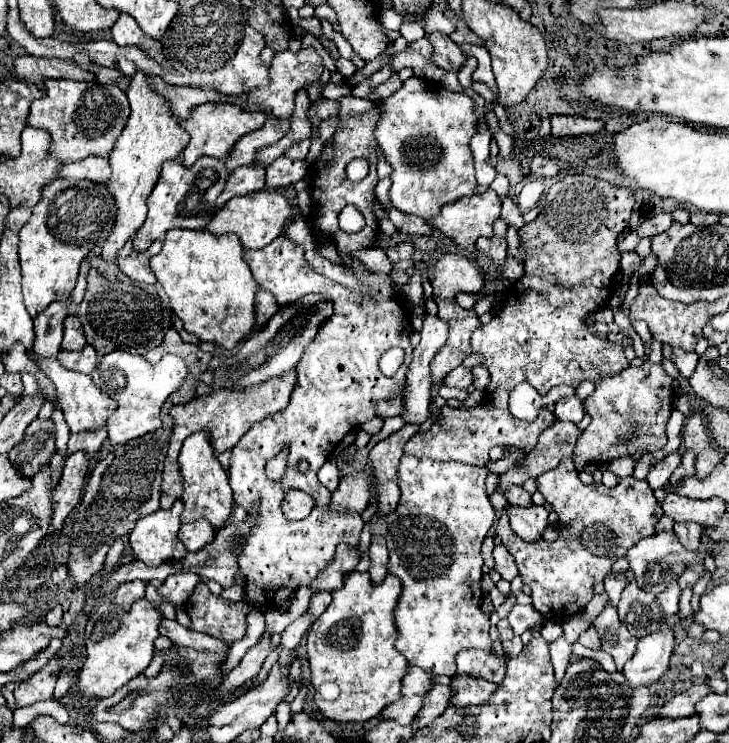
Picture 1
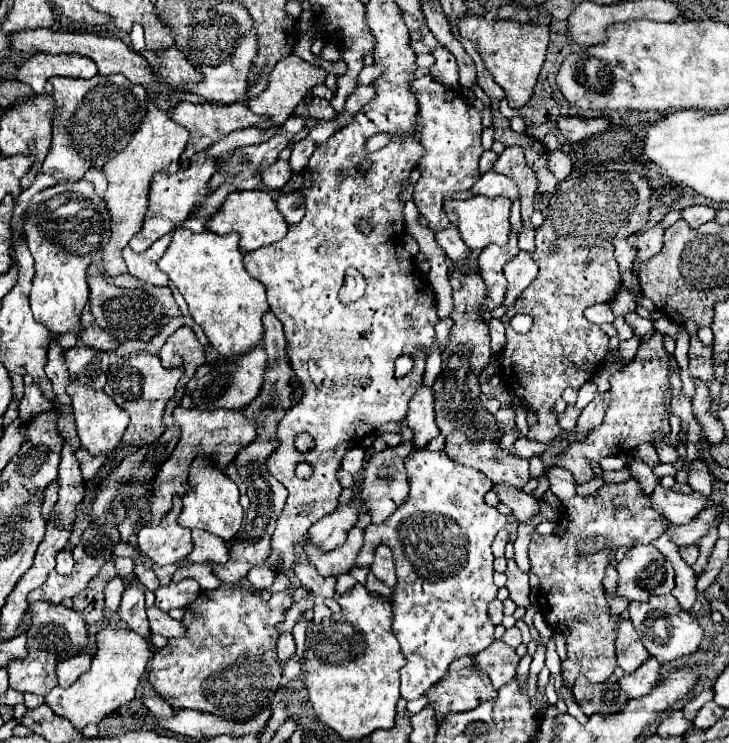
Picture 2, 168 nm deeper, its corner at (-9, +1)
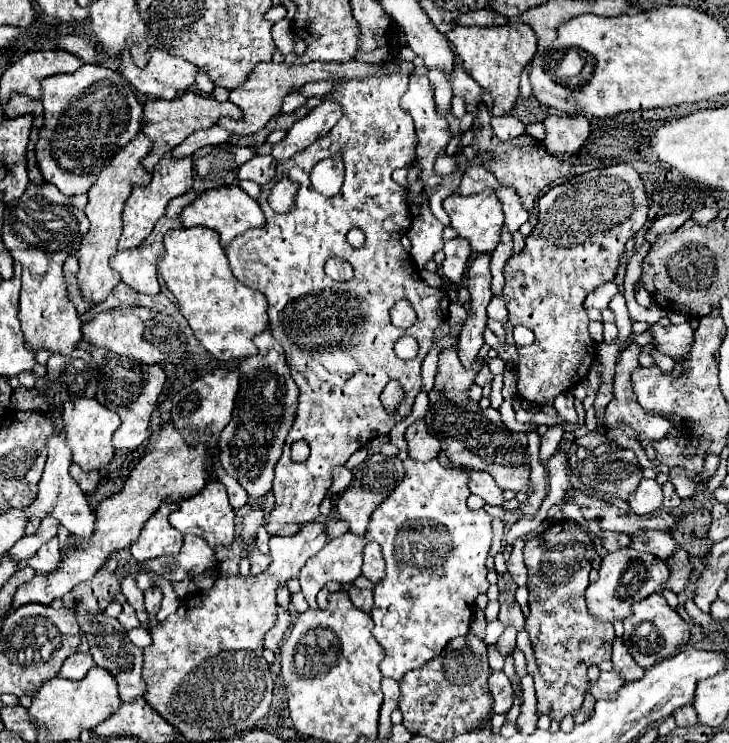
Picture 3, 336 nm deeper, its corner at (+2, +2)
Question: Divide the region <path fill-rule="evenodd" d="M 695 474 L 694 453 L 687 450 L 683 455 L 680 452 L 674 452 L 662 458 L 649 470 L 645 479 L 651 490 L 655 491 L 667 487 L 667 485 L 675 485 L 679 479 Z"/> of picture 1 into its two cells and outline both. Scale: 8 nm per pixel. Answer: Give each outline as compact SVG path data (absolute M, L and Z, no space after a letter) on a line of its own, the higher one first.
M687 450L685 454L683 454L682 463L676 471L674 472L673 478L670 479L669 485L675 485L679 479L684 479L684 477L688 477L690 475L696 474L696 467L694 461L694 453L692 451Z
M680 452L668 454L668 456L662 458L660 462L656 463L656 465L649 470L645 479L652 491L665 488L669 485L676 468L682 463L682 458L683 455L680 454Z

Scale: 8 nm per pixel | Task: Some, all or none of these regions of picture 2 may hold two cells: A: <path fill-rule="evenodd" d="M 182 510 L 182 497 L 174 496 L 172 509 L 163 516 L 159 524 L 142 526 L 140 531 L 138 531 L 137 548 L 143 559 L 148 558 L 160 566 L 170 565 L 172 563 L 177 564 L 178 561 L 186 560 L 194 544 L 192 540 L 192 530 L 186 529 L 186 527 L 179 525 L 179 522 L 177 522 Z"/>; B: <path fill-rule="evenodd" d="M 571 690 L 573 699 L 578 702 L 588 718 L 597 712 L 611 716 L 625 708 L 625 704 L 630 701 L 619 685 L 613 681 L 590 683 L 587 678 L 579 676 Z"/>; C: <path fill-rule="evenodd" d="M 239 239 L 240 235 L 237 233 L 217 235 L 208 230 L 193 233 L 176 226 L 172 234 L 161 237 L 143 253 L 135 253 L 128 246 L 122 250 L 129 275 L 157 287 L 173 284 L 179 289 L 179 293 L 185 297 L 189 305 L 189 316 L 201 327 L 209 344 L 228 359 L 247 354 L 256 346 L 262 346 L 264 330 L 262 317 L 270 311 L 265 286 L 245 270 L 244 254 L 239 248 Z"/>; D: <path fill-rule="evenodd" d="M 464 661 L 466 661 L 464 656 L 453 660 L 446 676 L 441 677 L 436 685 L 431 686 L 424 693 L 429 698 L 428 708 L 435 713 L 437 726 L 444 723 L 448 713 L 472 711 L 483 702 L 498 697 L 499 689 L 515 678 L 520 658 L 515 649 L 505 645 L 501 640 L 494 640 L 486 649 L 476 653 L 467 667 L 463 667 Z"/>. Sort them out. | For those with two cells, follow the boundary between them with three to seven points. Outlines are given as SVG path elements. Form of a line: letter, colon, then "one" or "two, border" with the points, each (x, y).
A: one
B: one
C: two, border (172, 234), (168, 245), (157, 262), (157, 265), (167, 275), (171, 283)
D: two, border (472, 661), (486, 674), (497, 692)

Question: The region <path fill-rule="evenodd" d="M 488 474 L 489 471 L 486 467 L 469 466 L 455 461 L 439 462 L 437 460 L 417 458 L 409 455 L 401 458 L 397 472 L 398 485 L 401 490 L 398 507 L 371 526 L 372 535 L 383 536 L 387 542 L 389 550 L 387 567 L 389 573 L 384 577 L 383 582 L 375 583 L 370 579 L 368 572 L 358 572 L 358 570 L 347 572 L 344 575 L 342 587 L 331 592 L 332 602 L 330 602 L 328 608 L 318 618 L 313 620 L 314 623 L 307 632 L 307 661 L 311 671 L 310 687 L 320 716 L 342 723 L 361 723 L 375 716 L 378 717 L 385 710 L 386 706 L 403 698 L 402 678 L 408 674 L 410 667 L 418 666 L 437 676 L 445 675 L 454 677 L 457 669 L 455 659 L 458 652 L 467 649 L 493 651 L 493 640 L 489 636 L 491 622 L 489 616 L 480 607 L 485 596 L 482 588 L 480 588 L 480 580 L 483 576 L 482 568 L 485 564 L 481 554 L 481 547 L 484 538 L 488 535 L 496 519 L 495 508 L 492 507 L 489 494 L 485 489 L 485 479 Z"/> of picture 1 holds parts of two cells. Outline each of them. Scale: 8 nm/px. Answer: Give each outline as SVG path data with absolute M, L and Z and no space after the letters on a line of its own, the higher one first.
M405 455L397 472L401 490L398 507L371 526L372 535L383 536L387 542L389 573L402 581L402 595L395 610L395 626L398 629L396 648L411 667L418 666L437 676L455 676L456 655L462 650L493 651L493 640L489 636L491 622L480 607L485 596L480 588L485 564L481 547L496 519L495 508L485 489L488 474L486 467Z
M354 570L344 575L342 587L331 592L332 602L313 620L306 638L310 687L320 716L361 723L403 698L402 678L411 666L395 645L395 610L402 590L396 575L387 573L383 582L375 583L368 572Z

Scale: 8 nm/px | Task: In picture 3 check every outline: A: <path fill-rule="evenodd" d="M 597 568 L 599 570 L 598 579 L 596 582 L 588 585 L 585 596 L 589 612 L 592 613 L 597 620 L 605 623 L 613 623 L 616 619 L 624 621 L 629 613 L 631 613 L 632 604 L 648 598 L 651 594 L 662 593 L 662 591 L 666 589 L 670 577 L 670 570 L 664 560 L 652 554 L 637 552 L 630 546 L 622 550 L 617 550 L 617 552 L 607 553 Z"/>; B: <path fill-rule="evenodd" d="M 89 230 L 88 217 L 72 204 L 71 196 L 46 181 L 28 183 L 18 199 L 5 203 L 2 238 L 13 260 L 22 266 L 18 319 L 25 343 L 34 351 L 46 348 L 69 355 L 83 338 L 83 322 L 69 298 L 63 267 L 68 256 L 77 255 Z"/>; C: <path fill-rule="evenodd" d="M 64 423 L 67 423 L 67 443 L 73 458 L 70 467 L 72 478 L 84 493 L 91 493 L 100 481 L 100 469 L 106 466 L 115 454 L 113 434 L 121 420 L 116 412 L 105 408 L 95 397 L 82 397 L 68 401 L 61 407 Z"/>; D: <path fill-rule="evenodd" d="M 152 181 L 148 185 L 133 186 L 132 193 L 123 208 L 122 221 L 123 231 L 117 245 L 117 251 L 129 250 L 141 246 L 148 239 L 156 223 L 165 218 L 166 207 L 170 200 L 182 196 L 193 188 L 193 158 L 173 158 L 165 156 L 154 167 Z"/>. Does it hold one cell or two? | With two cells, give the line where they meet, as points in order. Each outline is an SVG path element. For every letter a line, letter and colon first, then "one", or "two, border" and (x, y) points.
A: one
B: one
C: two, border (73, 463), (75, 462), (86, 470), (98, 470)
D: one

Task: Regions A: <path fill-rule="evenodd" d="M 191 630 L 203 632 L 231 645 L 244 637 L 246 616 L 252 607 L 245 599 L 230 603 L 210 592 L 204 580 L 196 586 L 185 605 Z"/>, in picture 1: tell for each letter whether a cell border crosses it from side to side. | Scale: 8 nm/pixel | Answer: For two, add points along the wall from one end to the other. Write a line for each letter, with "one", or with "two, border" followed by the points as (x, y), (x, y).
A: one

